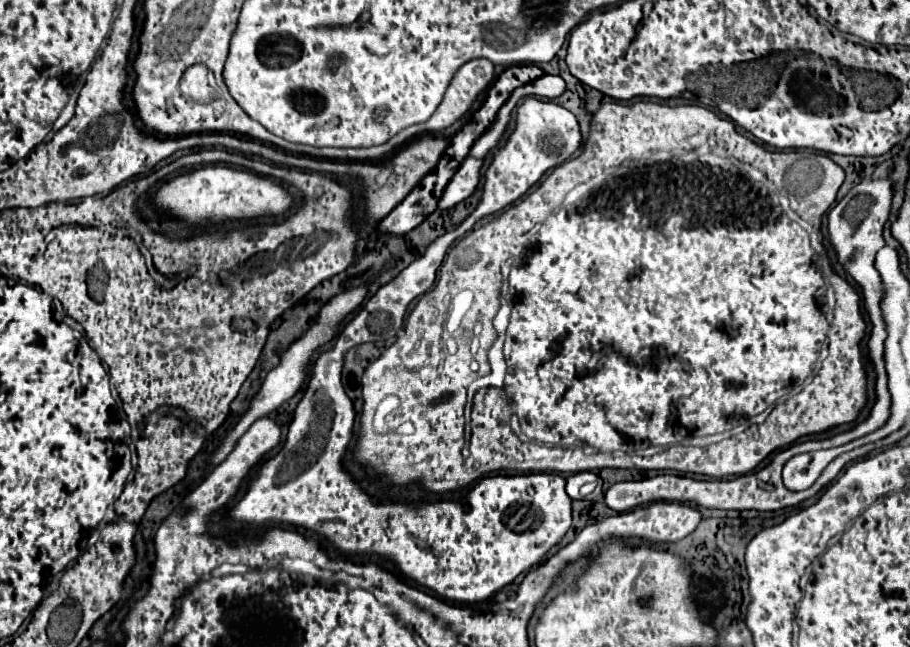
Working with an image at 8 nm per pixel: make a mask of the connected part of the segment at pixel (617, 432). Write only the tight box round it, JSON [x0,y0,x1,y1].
[355,101,867,493]

